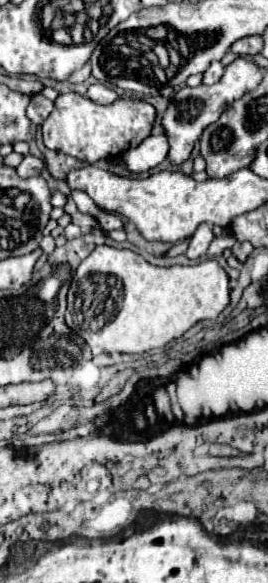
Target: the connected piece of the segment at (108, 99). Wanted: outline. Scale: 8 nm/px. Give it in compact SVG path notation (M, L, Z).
M96 83L96 85L88 87L86 97L92 99L92 101L96 101L96 103L100 103L100 105L110 105L110 103L114 103L118 99L118 93L112 91L112 89L108 89L108 87L104 87L102 83Z

